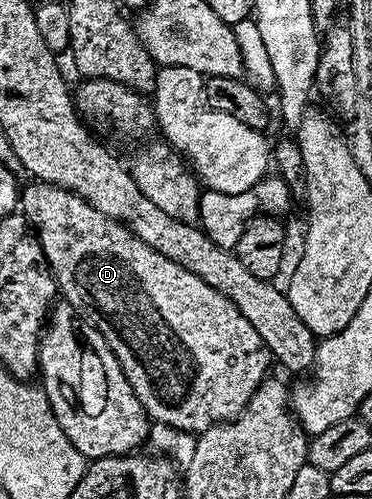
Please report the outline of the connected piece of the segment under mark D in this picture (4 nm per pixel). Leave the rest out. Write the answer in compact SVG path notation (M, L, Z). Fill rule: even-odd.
M46 184L31 185L35 186L22 191L21 210L28 223L37 231L37 237L43 249L45 265L55 277L58 293L80 314L78 317L82 321L87 322L97 332L101 332L105 344L109 344L113 356L117 356L123 369L123 375L129 380L137 400L141 400L144 410L147 411L148 419L164 422L181 430L202 432L209 429L210 426L216 426L219 422L229 422L238 416L249 404L253 392L257 392L263 379L268 377L267 365L272 365L273 362L271 351L261 340L261 336L257 336L257 328L253 328L253 324L249 324L249 320L245 320L245 316L241 316L241 312L237 312L235 305L225 296L221 296L221 292L217 292L217 288L209 288L209 284L205 284L205 280L201 280L201 276L193 276L193 272L181 268L181 264L161 256L161 252L149 248L149 244L141 241L123 223L115 222L109 216L97 212L97 208L93 208L84 198L74 194L73 191L60 190L58 186Z

